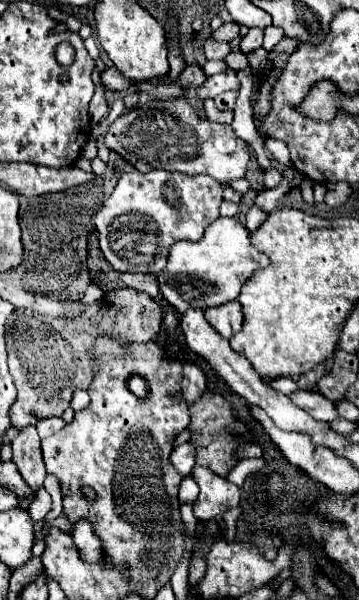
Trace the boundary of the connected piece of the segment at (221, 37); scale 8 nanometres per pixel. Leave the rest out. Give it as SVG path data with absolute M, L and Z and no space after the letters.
M223 23L211 35L213 35L213 41L233 41L239 35L239 25L237 23Z

